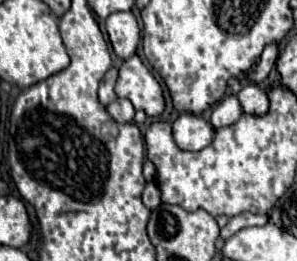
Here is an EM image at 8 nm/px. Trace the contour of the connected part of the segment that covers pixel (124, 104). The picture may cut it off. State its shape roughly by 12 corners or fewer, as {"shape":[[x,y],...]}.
{"shape":[[116,99],[106,109],[118,123],[134,119],[134,107]]}

